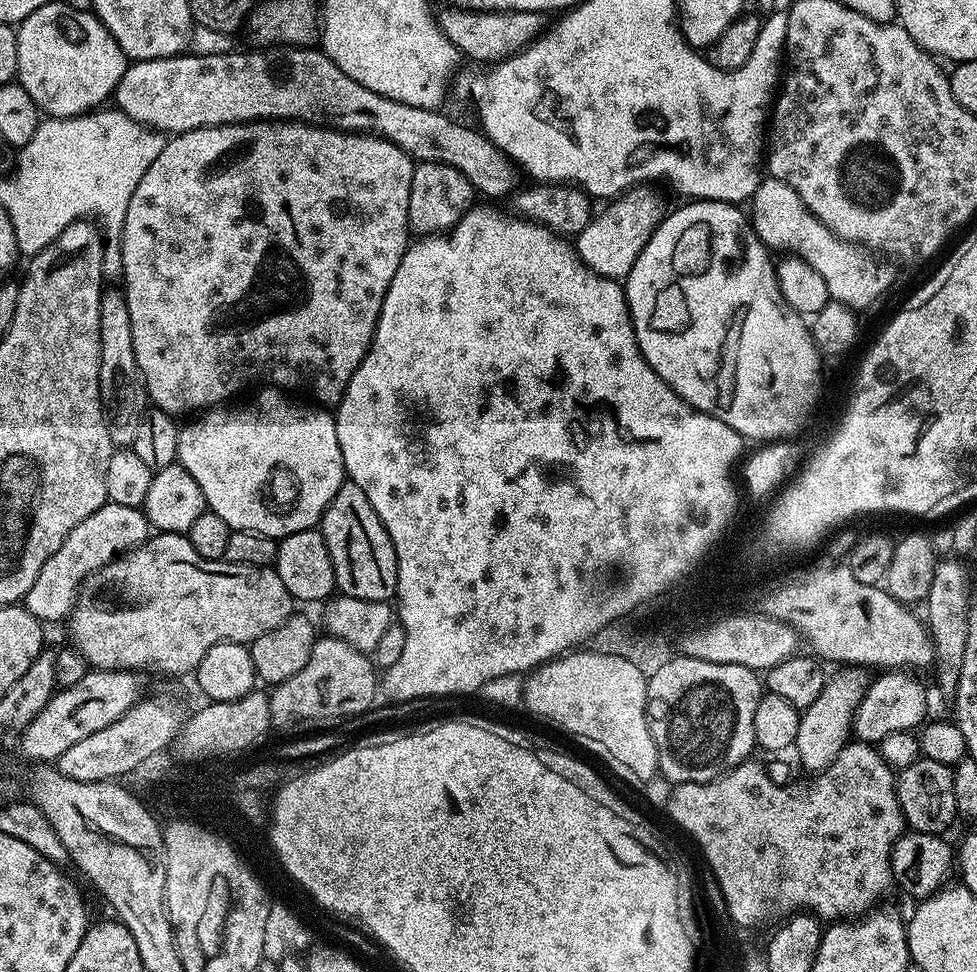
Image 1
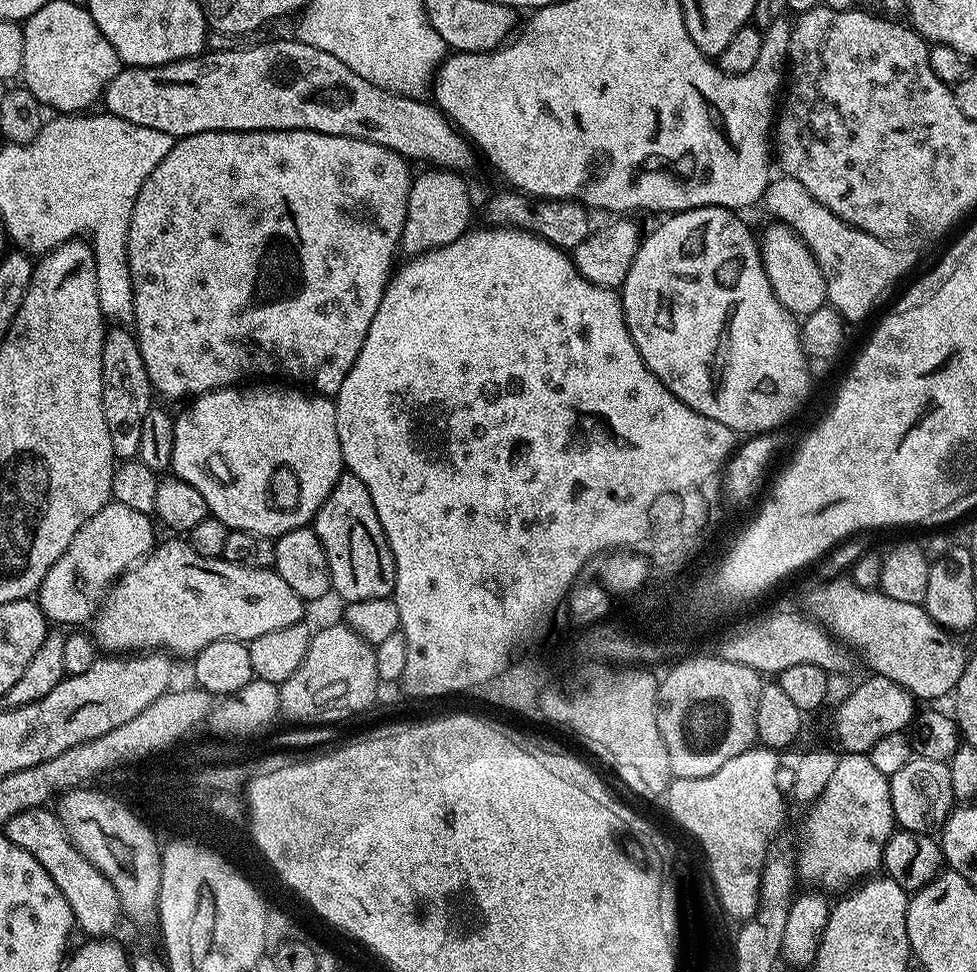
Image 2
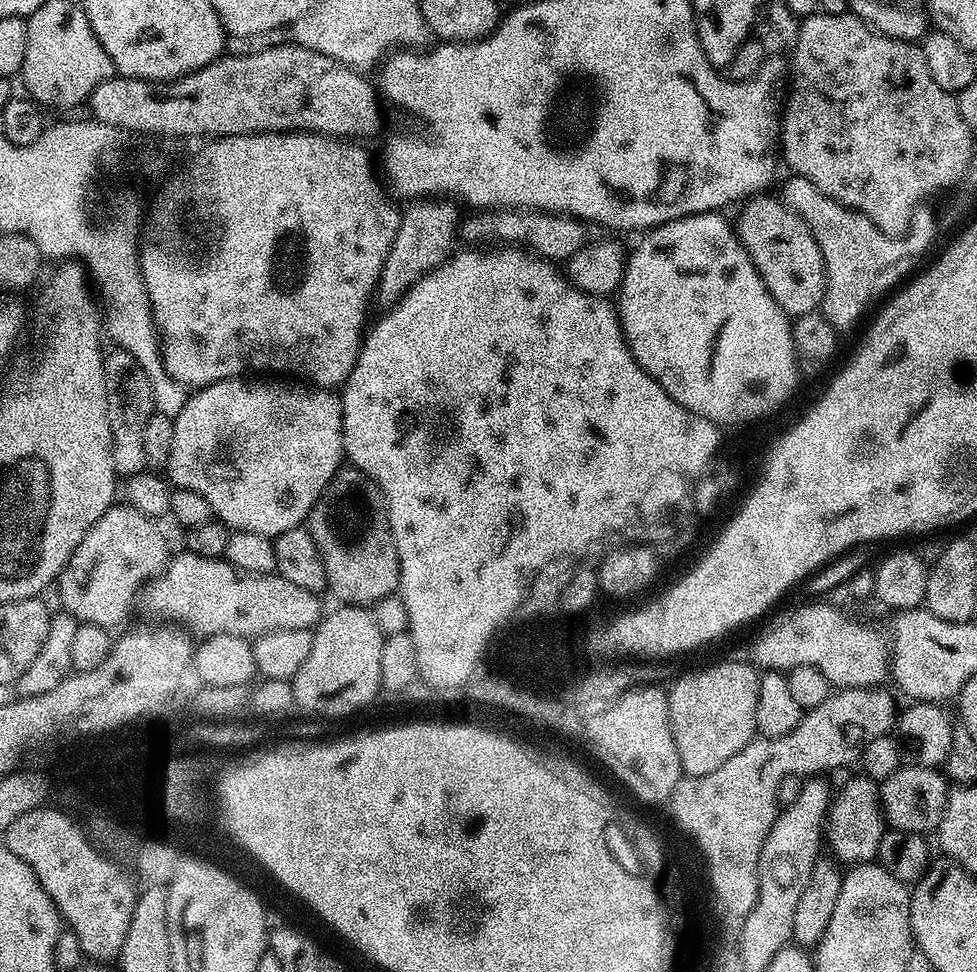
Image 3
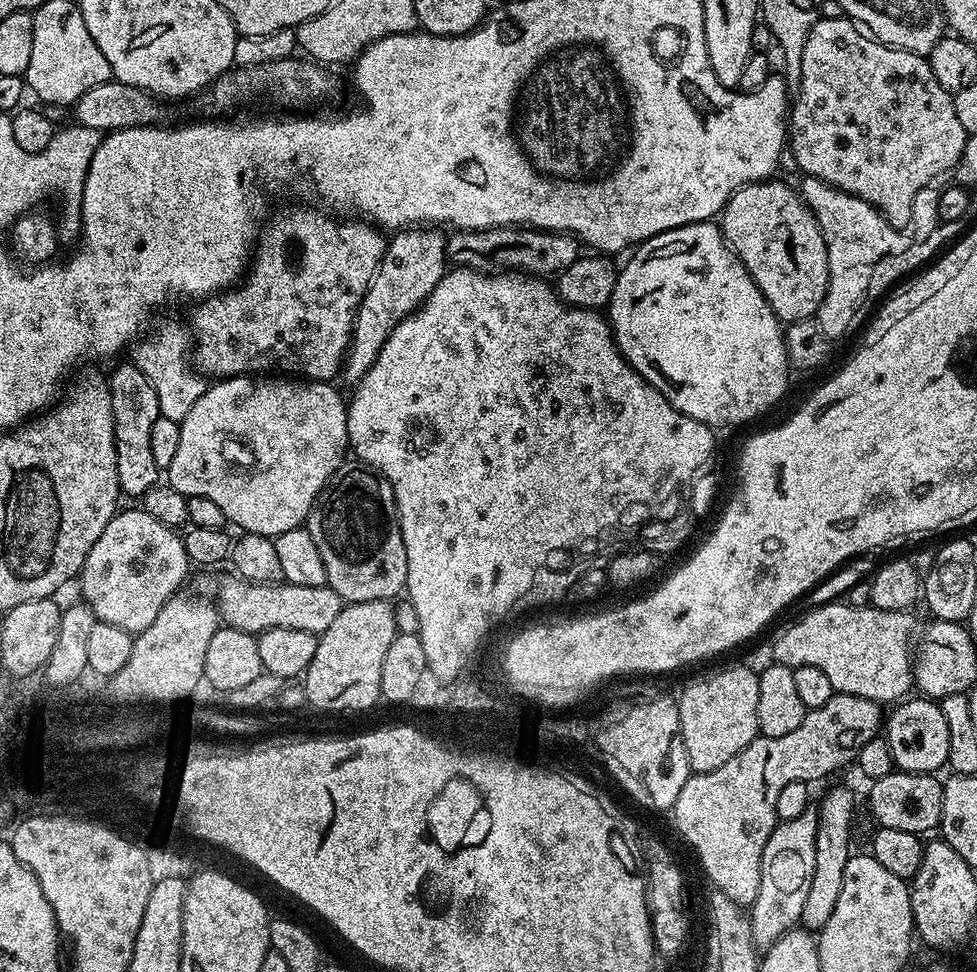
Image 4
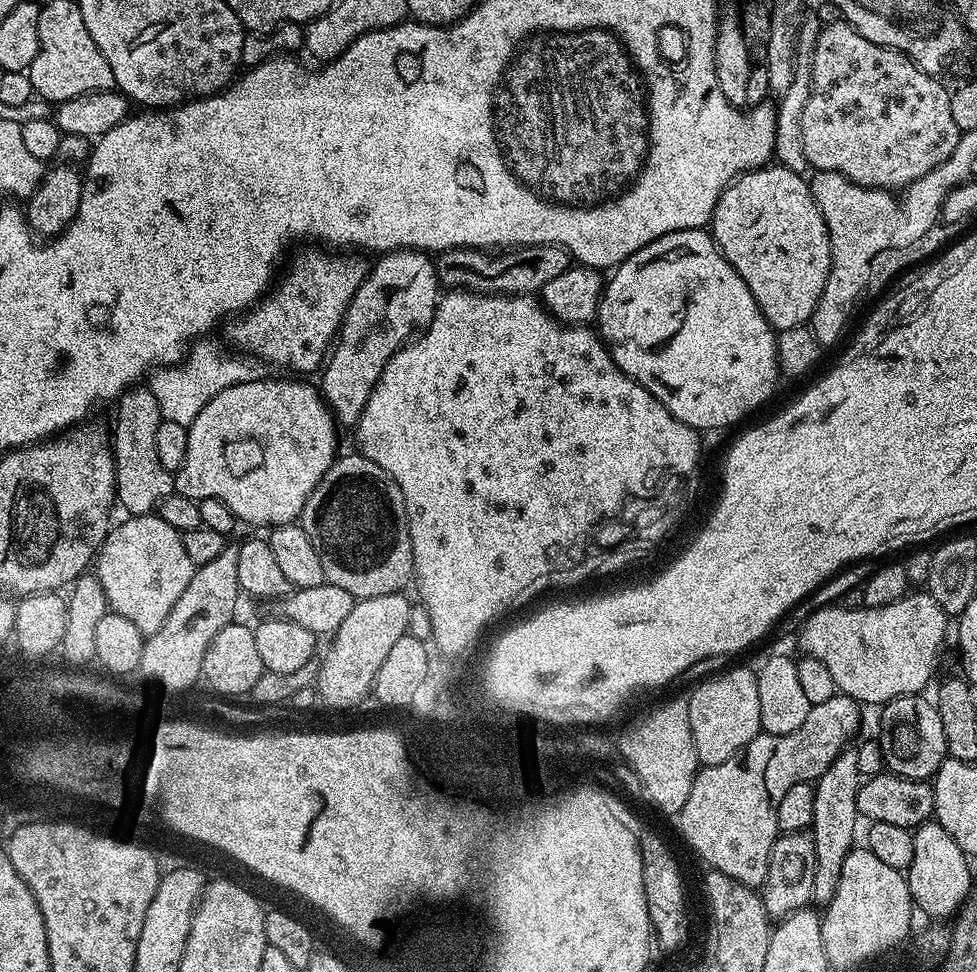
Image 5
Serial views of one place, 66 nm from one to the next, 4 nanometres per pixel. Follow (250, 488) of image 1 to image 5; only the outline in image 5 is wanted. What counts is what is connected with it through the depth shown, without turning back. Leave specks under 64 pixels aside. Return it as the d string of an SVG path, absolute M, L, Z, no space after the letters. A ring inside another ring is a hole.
M261 378L251 380L250 382L242 382L230 386L226 390L222 390L214 398L210 398L210 402L206 402L206 406L202 406L202 410L198 414L198 418L194 418L194 422L187 425L188 445L186 446L186 458L182 469L182 477L184 476L184 485L179 485L179 495L184 496L187 500L199 502L206 499L207 496L218 498L222 502L226 502L228 509L236 515L237 521L248 524L268 524L267 526L275 526L278 524L293 523L299 517L300 512L304 508L306 498L310 498L310 494L314 490L314 486L318 486L318 482L326 474L326 470L330 470L333 460L337 459L336 452L336 432L332 426L334 425L333 415L330 413L325 401L317 392L315 387L312 388L308 384L303 384L300 380L272 380L273 378Z

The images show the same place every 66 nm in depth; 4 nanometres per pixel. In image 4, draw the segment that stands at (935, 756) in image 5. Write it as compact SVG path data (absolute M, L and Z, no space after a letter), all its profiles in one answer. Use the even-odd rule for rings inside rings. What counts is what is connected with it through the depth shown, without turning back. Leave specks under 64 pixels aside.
M912 698L901 699L889 716L887 713L882 728L884 741L890 746L892 763L902 772L939 773L939 768L947 765L950 750L950 730L946 730L946 718L942 718L942 710L935 699L908 699Z

